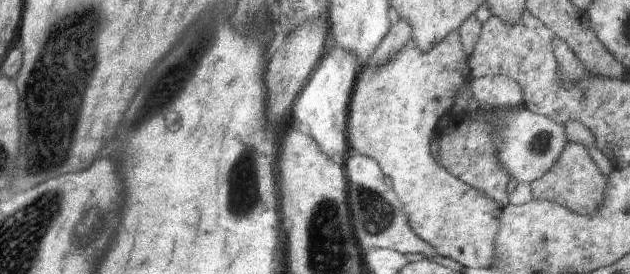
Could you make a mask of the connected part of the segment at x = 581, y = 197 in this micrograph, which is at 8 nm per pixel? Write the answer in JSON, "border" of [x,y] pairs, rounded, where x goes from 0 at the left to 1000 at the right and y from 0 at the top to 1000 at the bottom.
{"border":[[[902,518],[883,595],[838,682],[848,726],[879,734],[900,752],[911,777],[941,788],[960,708],[962,664],[962,639],[949,617],[933,547],[924,526]]]}

